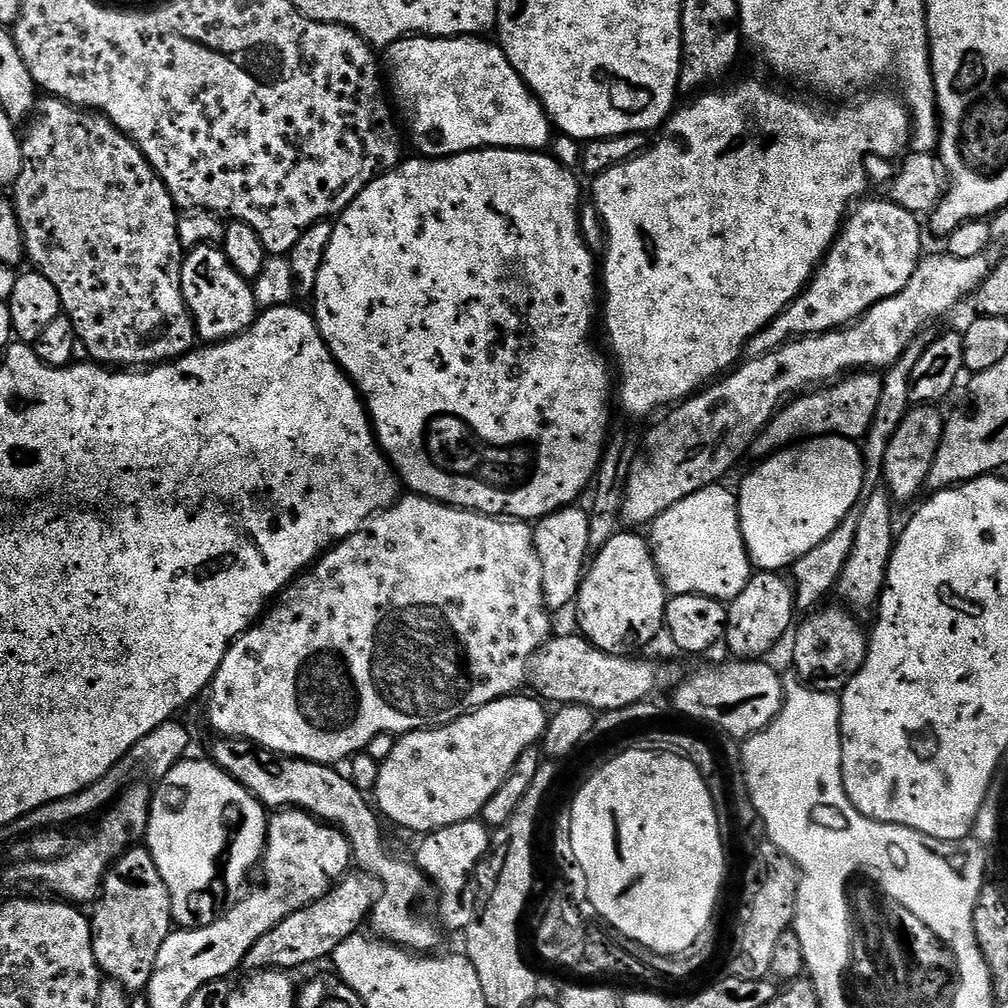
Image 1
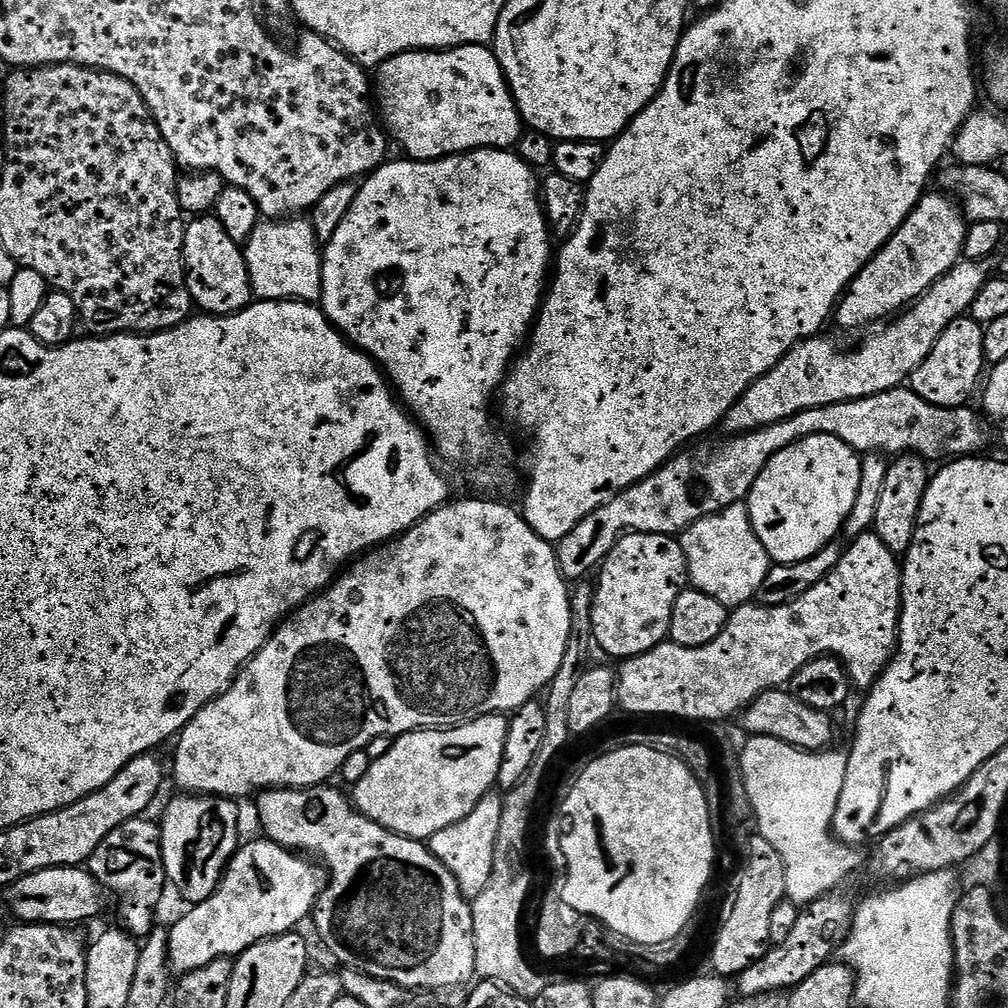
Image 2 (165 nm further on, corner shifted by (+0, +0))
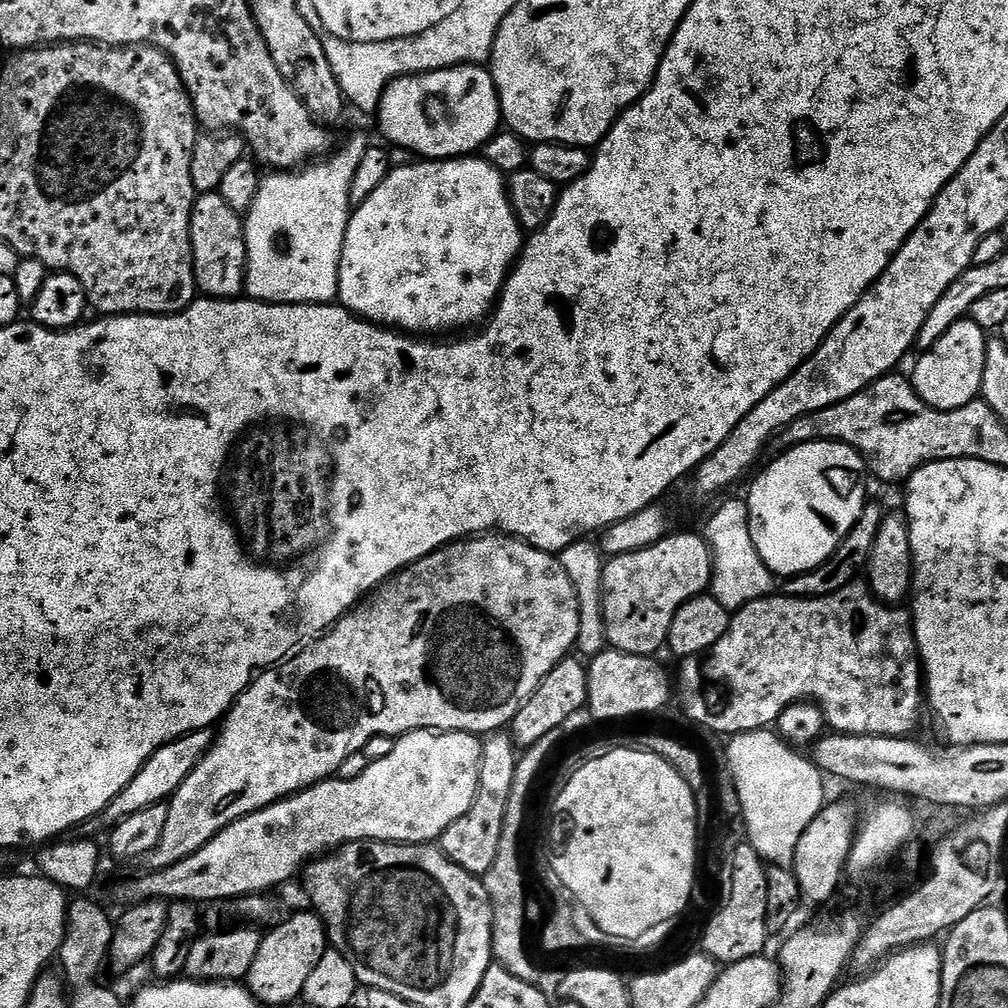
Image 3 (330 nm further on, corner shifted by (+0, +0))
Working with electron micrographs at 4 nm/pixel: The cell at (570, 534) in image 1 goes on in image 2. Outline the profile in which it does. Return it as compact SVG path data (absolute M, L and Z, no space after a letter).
M901 386L866 398L802 410L782 422L774 422L770 426L762 426L752 432L729 435L724 438L728 440L714 445L713 448L700 448L697 452L681 451L658 471L647 476L644 480L639 480L624 492L619 492L616 499L611 500L606 506L594 510L594 514L582 518L582 522L578 522L578 526L574 526L574 530L570 530L570 534L566 534L566 538L562 538L555 545L560 572L569 582L591 577L603 565L604 559L608 557L615 544L630 532L679 537L694 522L698 522L710 514L718 514L722 510L726 510L726 506L745 503L758 474L762 474L766 462L770 462L770 458L774 458L774 454L778 454L778 450L786 450L786 446L794 446L794 442L798 442L802 438L833 436L846 442L846 446L850 446L858 454L869 452L911 453L911 455L919 456L928 462L933 462L932 460L938 459L939 456L968 458L973 454L983 453L980 451L988 444L988 432L984 429L983 422L970 409L971 407L968 406L939 408L918 398L918 394L913 392L911 387Z

